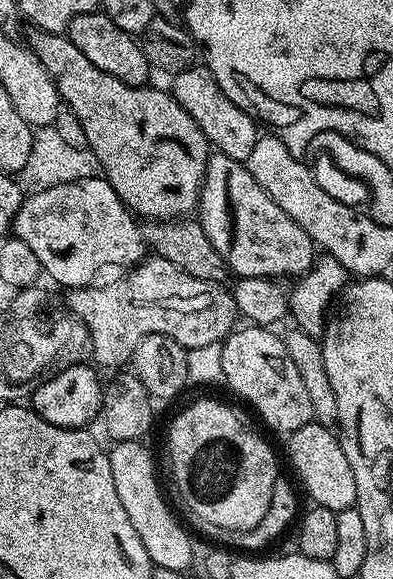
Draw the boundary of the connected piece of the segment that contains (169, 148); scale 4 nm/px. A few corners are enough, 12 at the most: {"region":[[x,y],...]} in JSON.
{"region":[[66,34],[26,46],[128,211],[179,221],[209,154],[166,90],[125,85]]}

